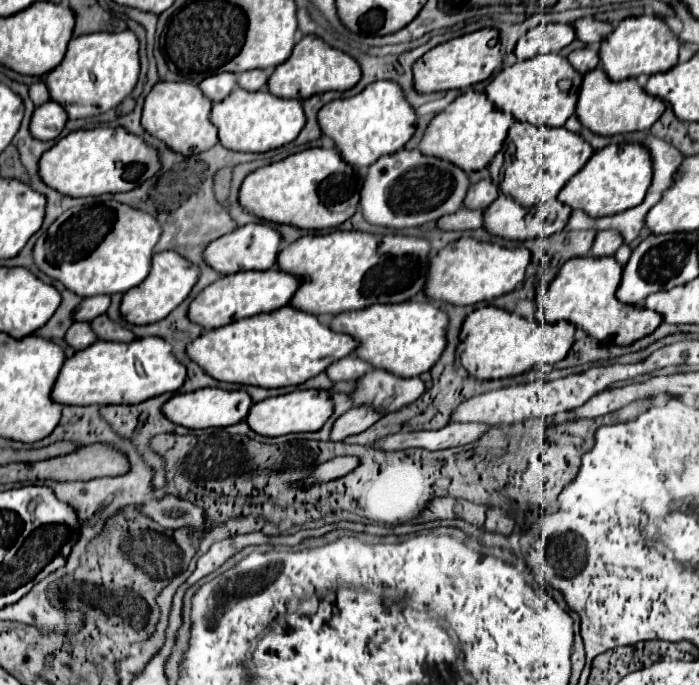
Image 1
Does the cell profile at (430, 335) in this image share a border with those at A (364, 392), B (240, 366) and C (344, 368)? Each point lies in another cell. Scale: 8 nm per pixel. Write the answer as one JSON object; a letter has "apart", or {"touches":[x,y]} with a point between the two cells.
{"A":{"touches":[396,373]},"B":{"touches":[346,333]},"C":{"touches":[365,360]}}

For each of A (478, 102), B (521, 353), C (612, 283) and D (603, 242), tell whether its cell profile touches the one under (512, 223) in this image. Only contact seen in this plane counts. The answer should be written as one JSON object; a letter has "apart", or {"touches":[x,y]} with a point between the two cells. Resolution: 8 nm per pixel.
{"A":"apart","B":"apart","C":"apart","D":"apart"}

